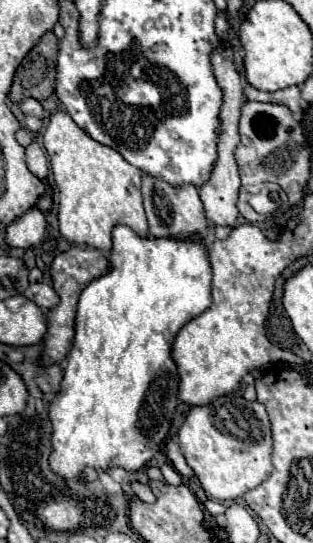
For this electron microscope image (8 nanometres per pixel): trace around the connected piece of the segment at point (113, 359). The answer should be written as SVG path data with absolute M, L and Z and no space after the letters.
M117 225L111 233L113 247L107 255L109 259L109 271L97 279L93 279L81 293L79 305L77 305L77 317L75 317L75 339L67 353L67 367L63 373L61 389L57 397L53 399L49 407L49 419L53 419L53 455L49 457L49 465L53 471L63 475L65 479L79 479L83 473L83 467L95 467L95 469L107 469L107 467L123 467L129 471L139 471L147 467L147 463L155 457L155 453L163 451L169 423L173 417L173 411L177 407L177 367L171 359L171 343L179 329L191 321L193 317L201 315L211 305L211 261L207 257L207 247L201 239L181 239L181 237L141 237L127 225Z

